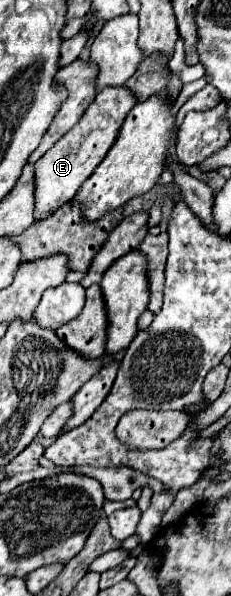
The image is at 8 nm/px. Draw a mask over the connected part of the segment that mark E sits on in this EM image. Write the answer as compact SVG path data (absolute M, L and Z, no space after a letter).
M103 87L97 93L97 99L85 111L81 121L59 139L37 163L35 163L35 221L49 217L57 207L71 201L85 179L97 169L97 165L109 153L109 147L117 141L117 129L125 121L125 115L139 103L133 91L121 87Z

